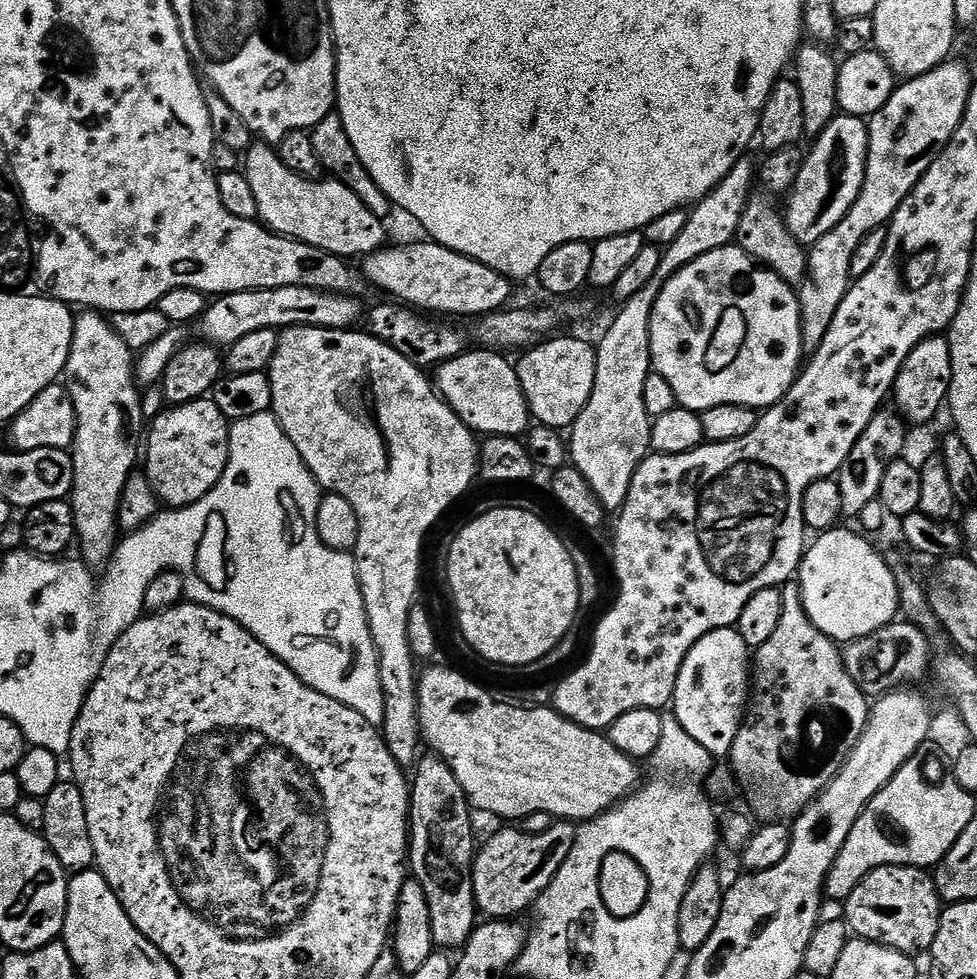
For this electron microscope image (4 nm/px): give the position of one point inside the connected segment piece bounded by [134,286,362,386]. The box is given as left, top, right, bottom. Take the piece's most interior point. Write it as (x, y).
(233, 315)

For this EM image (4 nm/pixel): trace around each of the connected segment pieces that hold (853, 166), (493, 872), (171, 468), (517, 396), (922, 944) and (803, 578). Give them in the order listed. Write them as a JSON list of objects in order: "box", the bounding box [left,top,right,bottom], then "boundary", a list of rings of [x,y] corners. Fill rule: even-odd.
[{"box":[786,114,868,244],"boundary":[[[837,114],[820,135],[812,149],[807,149],[804,164],[790,189],[786,223],[799,244],[818,243],[854,206],[864,185],[868,169],[868,126],[861,117]],[[792,196],[792,197],[791,197]]]},{"box":[472,822,578,919],"boundary":[[[554,822],[550,830],[536,836],[528,835],[514,826],[504,828],[481,845],[472,866],[477,909],[491,919],[511,919],[535,905],[554,874],[558,874],[562,862],[566,862],[578,831],[577,825],[572,822]]]},{"box":[147,398,230,509],"boundary":[[[211,398],[165,407],[147,429],[148,469],[152,491],[169,509],[198,502],[222,478],[228,465],[230,422]]]},{"box":[434,350,530,437],"boundary":[[[466,350],[458,358],[447,360],[439,365],[434,372],[434,387],[444,401],[462,418],[462,422],[472,429],[473,433],[490,436],[515,436],[523,437],[529,431],[528,416],[530,420],[530,405],[528,397],[516,373],[513,361],[507,360],[507,355],[496,350]]]},{"box":[844,865,942,953],"boundary":[[[887,865],[876,868],[844,901],[844,919],[861,940],[869,940],[899,952],[927,953],[938,934],[942,901],[936,881],[923,868]]]},{"box":[798,527,900,642],"boundary":[[[844,527],[819,533],[816,541],[807,545],[798,573],[800,598],[810,622],[837,642],[861,640],[874,634],[893,623],[900,612],[898,586],[887,559],[876,553],[867,535]]]}]

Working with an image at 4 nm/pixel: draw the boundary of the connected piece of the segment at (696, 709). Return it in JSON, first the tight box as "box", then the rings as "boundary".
{"box":[672,627,752,758],"boundary":[[[735,627],[716,628],[688,651],[679,671],[672,712],[684,730],[715,758],[729,757],[750,700],[752,652]]]}

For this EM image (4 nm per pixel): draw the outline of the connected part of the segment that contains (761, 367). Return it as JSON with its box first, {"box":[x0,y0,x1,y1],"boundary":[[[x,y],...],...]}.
{"box":[650,246,806,414],"boundary":[[[735,246],[710,250],[710,254],[702,254],[702,258],[696,258],[694,262],[690,262],[682,270],[675,272],[665,282],[664,288],[658,296],[658,302],[654,306],[650,334],[653,369],[658,374],[662,374],[662,378],[666,378],[666,382],[670,382],[670,386],[676,395],[677,405],[681,408],[689,408],[691,412],[697,414],[702,414],[714,406],[726,406],[727,404],[746,406],[757,410],[772,408],[779,400],[785,399],[788,391],[796,384],[796,379],[802,371],[802,361],[806,356],[800,298],[797,289],[776,272],[771,272],[768,268],[758,266],[757,261]]]}

